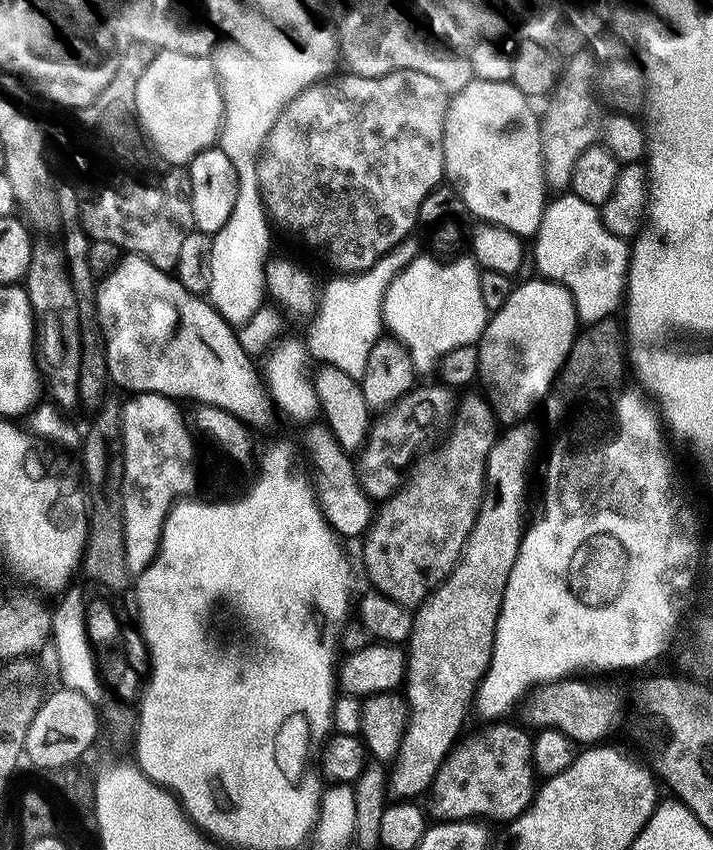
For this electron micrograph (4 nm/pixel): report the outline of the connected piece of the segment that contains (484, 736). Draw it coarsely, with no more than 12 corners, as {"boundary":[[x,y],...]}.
{"boundary":[[488,722],[440,763],[433,821],[511,822],[538,787],[533,737]]}

